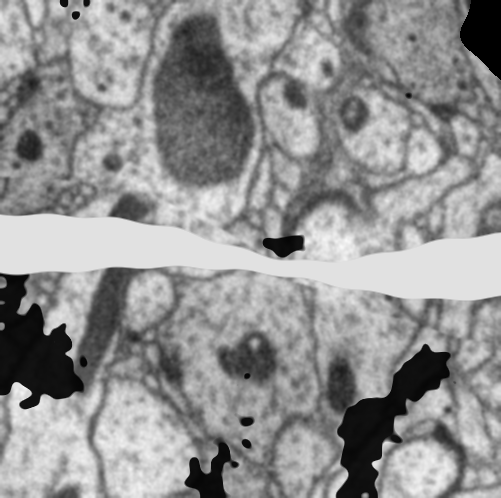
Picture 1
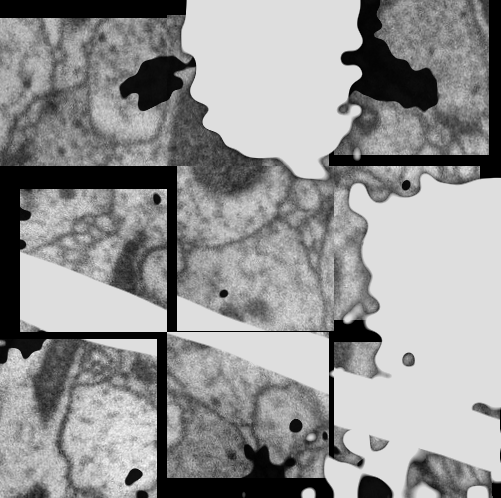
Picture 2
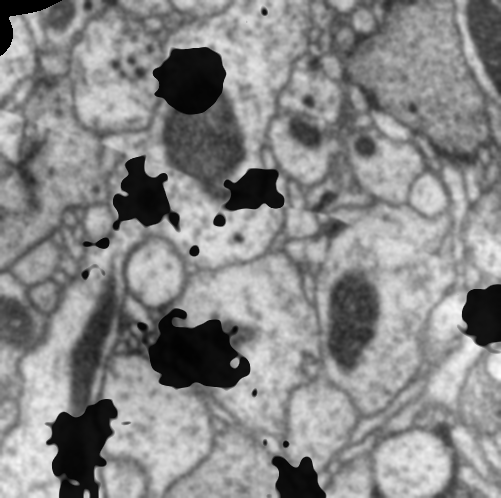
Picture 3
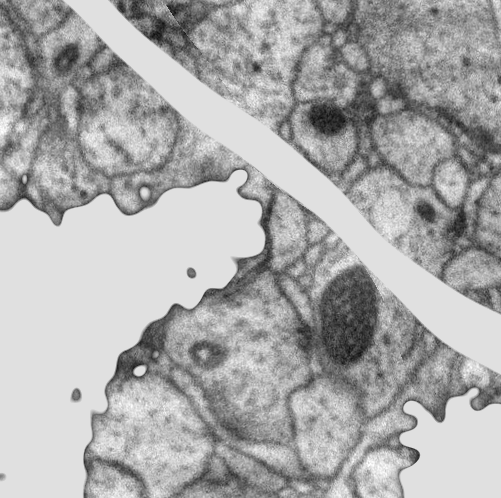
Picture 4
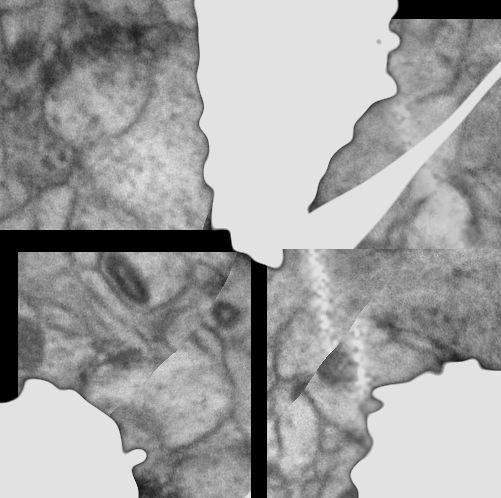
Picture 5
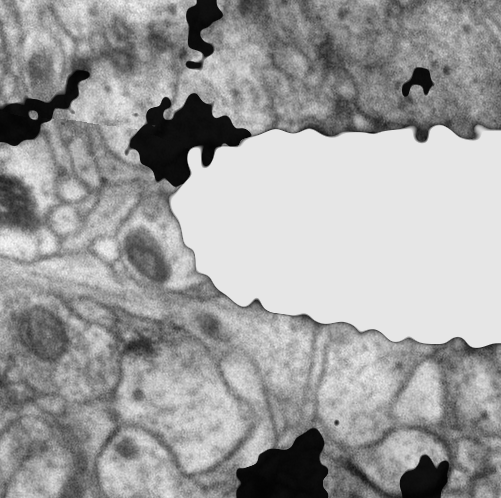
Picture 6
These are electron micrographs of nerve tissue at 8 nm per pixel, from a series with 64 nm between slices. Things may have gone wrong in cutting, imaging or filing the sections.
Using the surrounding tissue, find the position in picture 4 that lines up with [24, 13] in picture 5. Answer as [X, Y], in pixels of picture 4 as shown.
[58, 40]

